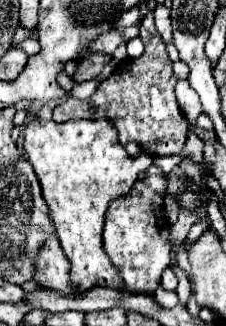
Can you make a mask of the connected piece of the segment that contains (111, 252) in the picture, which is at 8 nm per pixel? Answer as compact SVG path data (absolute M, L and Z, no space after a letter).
M152 164L146 170L144 180L138 180L126 196L112 200L108 206L104 224L104 250L124 280L120 292L154 292L160 286L160 274L164 272L164 268L170 266L168 226L158 216L160 208L164 206L166 184L168 182L164 172Z

